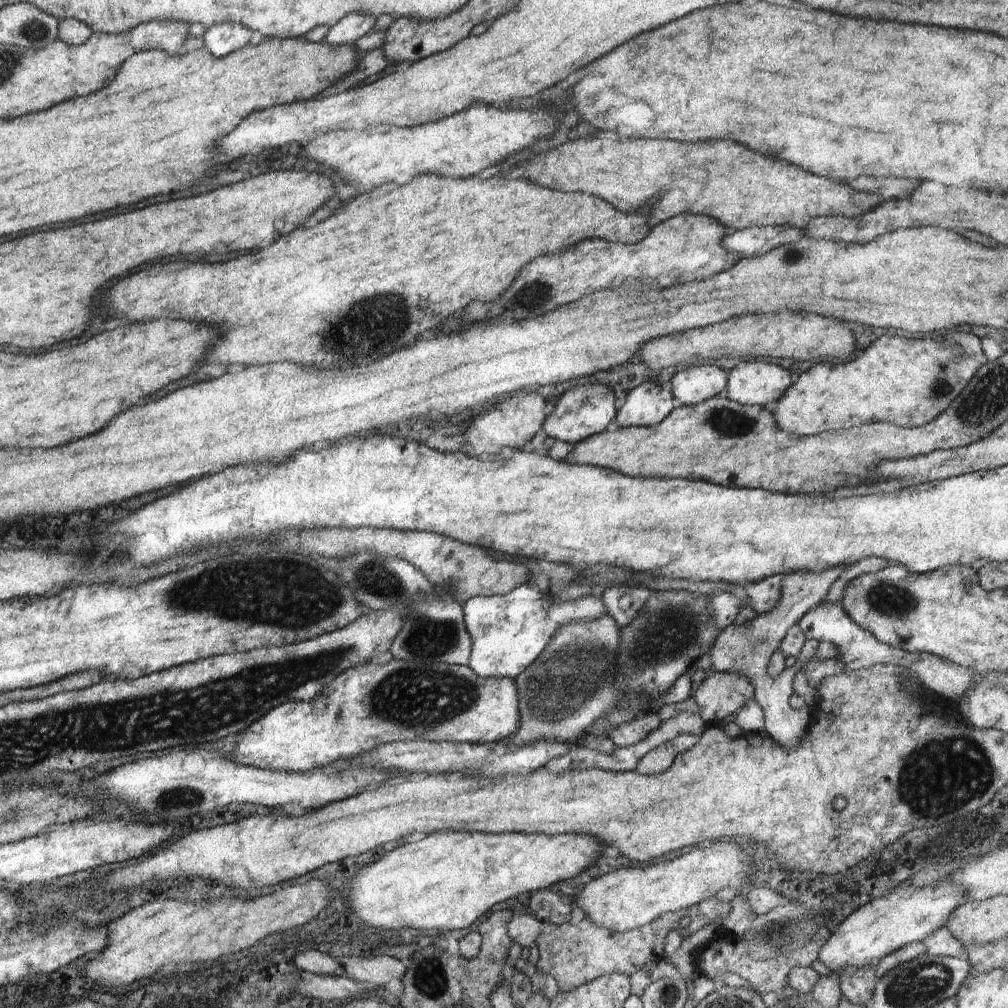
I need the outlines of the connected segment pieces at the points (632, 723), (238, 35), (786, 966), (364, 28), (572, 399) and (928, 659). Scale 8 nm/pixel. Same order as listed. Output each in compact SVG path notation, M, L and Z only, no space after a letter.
M652 712L611 727L607 732L616 747L634 746L642 742L652 731L658 729L661 722L656 712Z
M220 22L208 28L203 37L204 48L216 58L224 58L250 44L252 32L238 22Z
M819 925L818 933L804 947L778 957L773 957L772 959L754 961L748 958L747 943L743 940L743 936L734 936L721 929L711 940L692 950L692 963L698 974L710 978L718 985L723 980L723 977L720 977L720 975L726 975L727 973L737 974L748 980L754 986L757 994L764 996L773 992L780 998L784 994L785 986L789 985L788 974L790 974L790 970L795 967L811 967L812 963L818 959L820 948L829 940L830 936L831 932Z
M350 14L346 18L340 20L340 24L332 26L330 32L326 34L324 42L332 44L332 46L340 46L340 44L353 44L364 34L368 34L374 26L374 18L372 16L358 16L358 14Z
M590 383L574 386L560 396L554 406L554 411L546 416L542 429L546 432L546 436L551 436L554 439L573 445L600 434L606 431L608 424L616 418L615 396L616 394L611 388L602 384Z
M922 653L921 658L909 670L914 672L919 682L930 692L955 702L973 683L973 676L968 670L956 671L943 664L942 658L929 653Z

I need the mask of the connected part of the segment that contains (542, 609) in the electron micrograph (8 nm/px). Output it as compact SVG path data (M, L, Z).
M528 583L514 591L492 597L476 596L461 604L465 626L471 639L468 667L480 677L516 679L546 649L560 625L571 621L589 621L608 613L600 597L556 603Z

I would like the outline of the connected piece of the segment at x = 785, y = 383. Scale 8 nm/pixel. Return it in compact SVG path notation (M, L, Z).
M761 359L742 360L727 378L728 399L743 405L778 402L792 386L790 373Z

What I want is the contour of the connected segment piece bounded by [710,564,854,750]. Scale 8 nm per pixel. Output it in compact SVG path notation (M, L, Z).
M854 564L848 566L837 565L836 567L828 568L826 571L818 573L809 571L794 571L782 575L780 591L781 596L778 603L770 612L760 614L747 623L747 625L734 625L728 626L719 632L715 644L711 647L710 654L712 656L712 667L714 672L718 673L743 673L745 678L750 680L750 683L755 689L755 700L760 704L765 715L765 732L774 740L778 745L783 745L785 750L793 750L798 748L802 740L807 736L809 730L810 716L801 708L793 710L789 705L789 698L795 693L793 688L793 679L790 676L784 676L786 669L782 671L780 676L771 678L767 674L767 667L770 663L770 658L774 652L780 647L782 640L788 637L788 632L811 610L820 605L826 596L829 596L829 591L832 589L832 584L845 572L846 568L850 568Z

